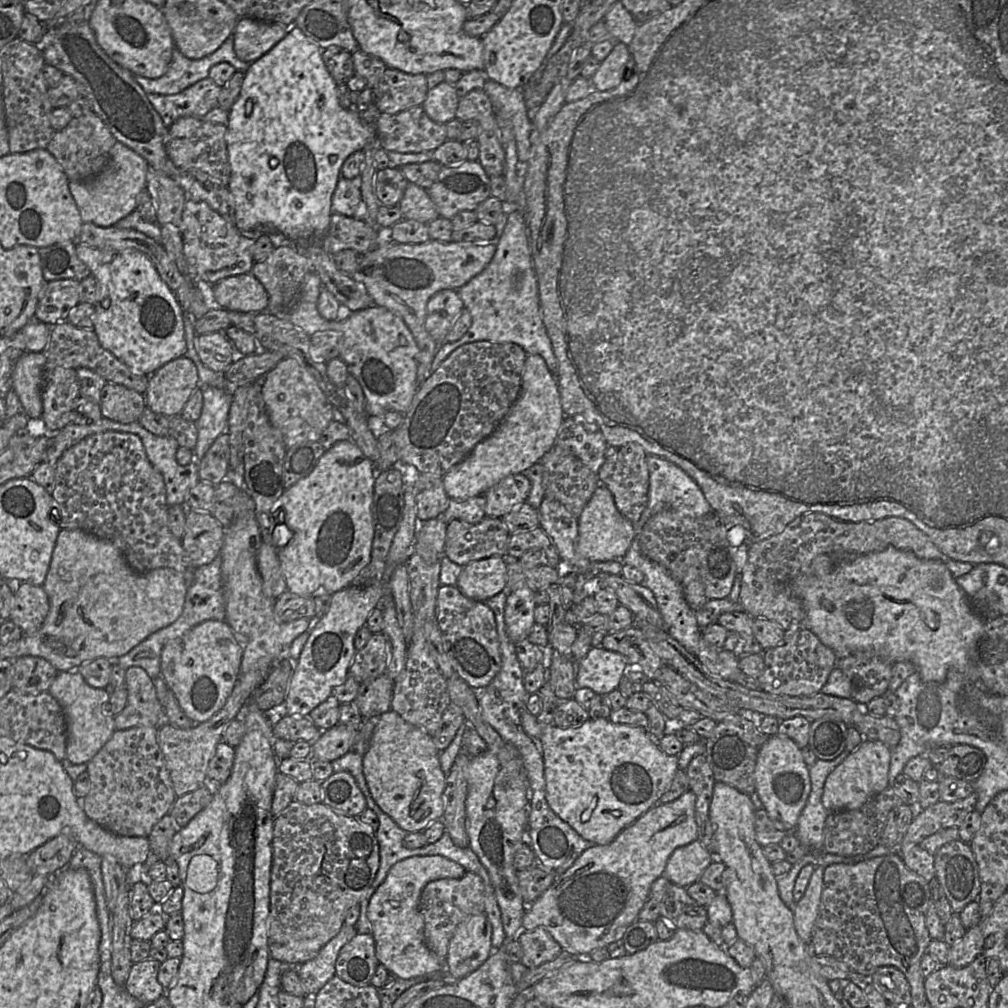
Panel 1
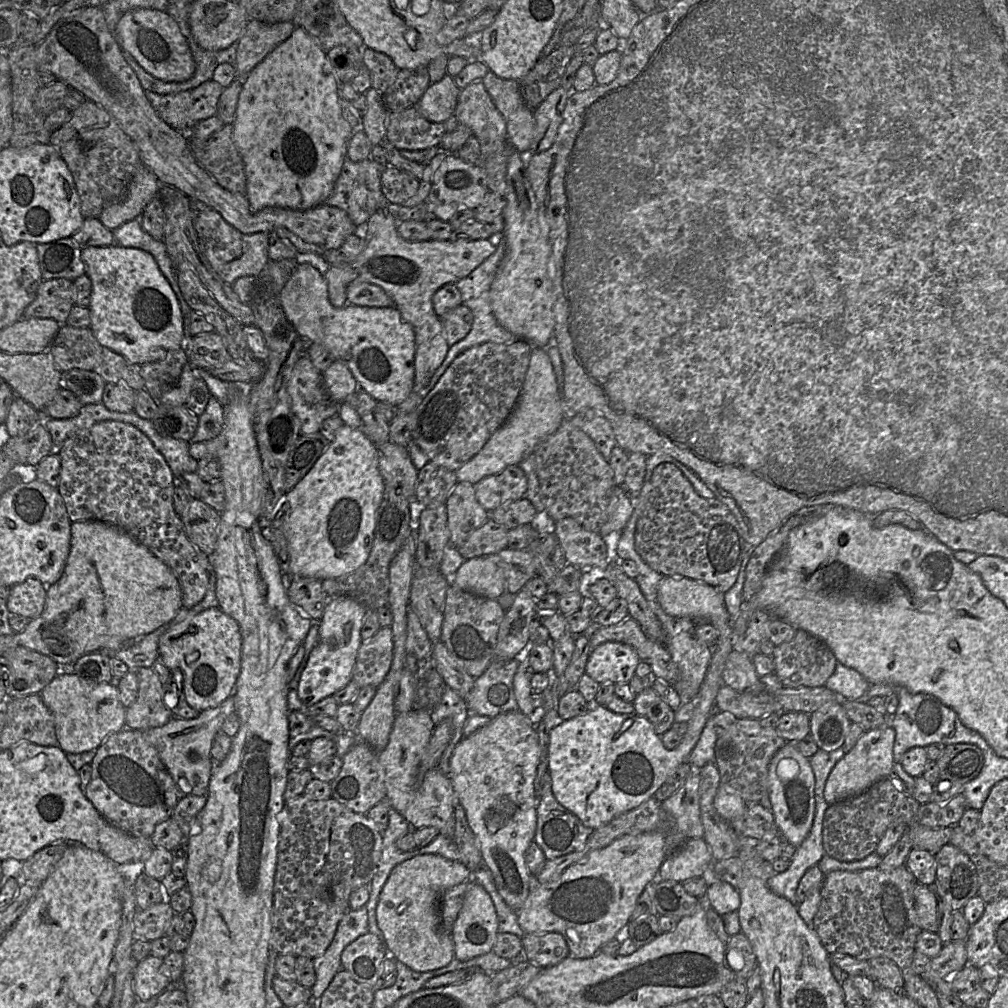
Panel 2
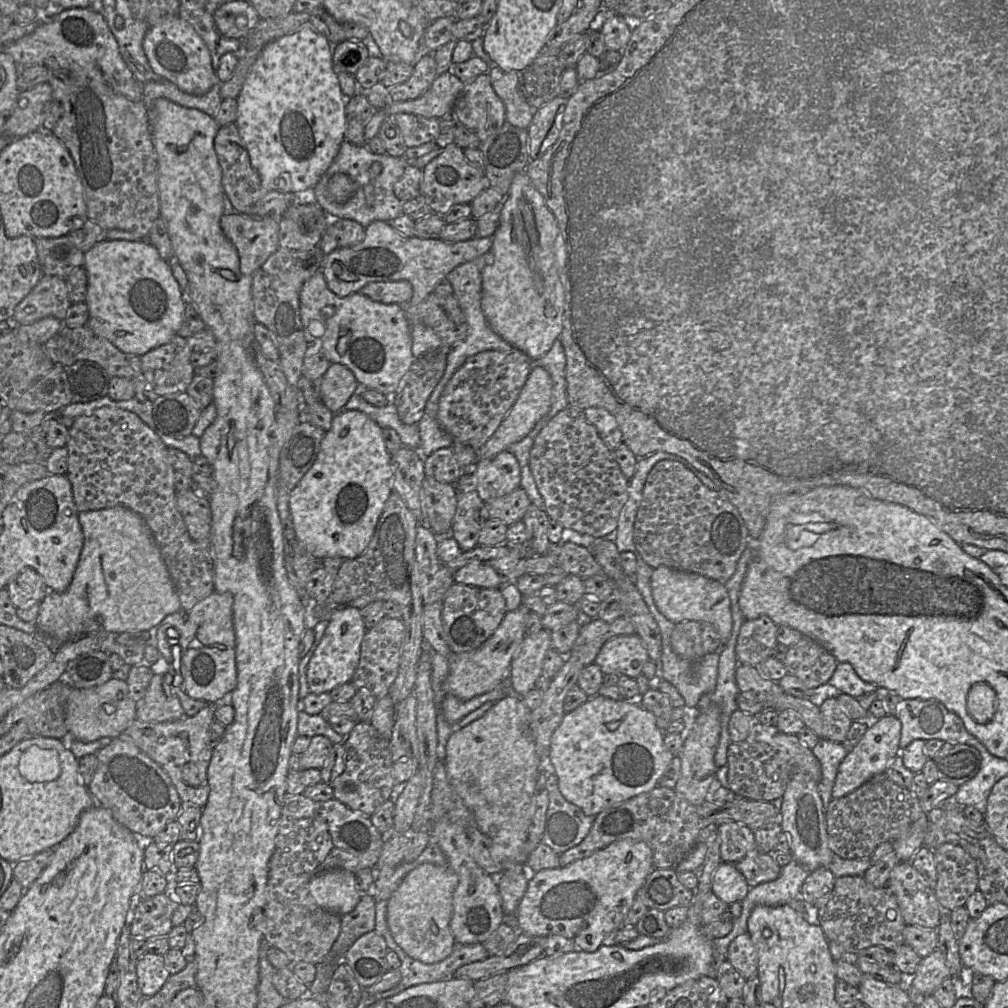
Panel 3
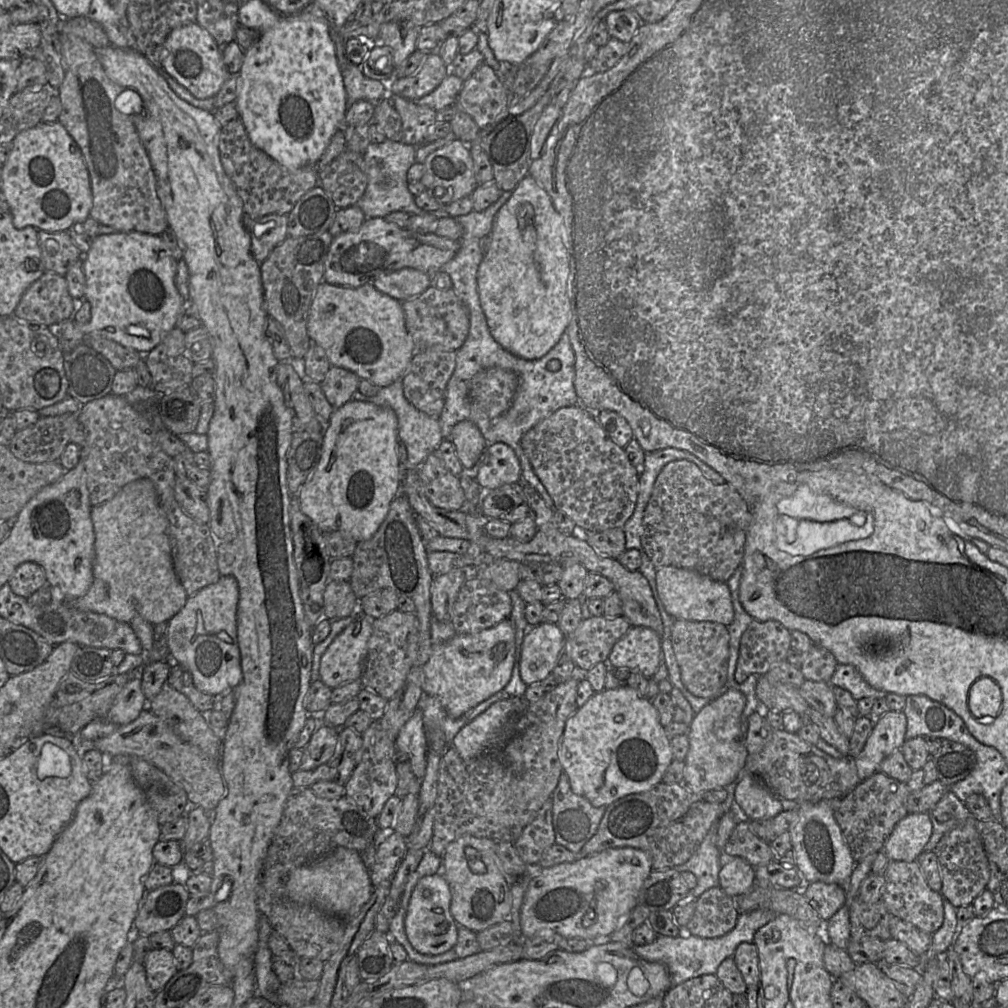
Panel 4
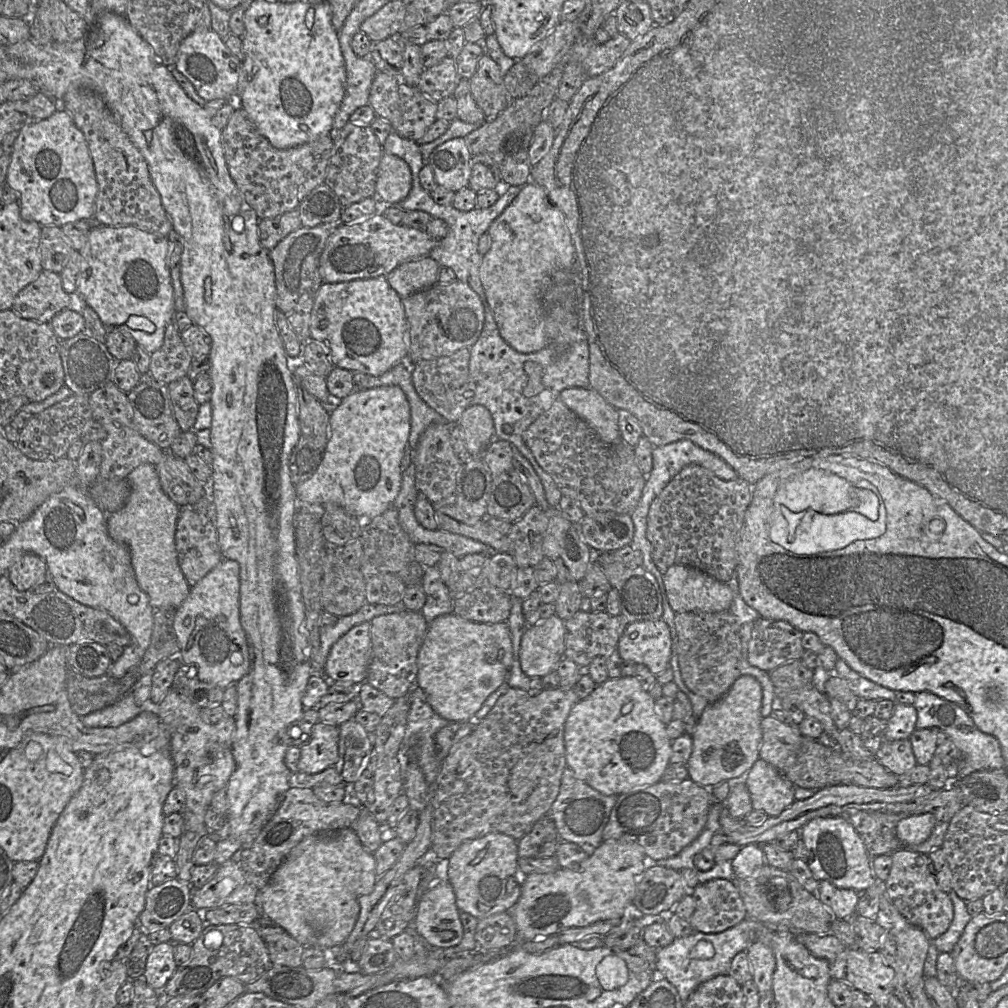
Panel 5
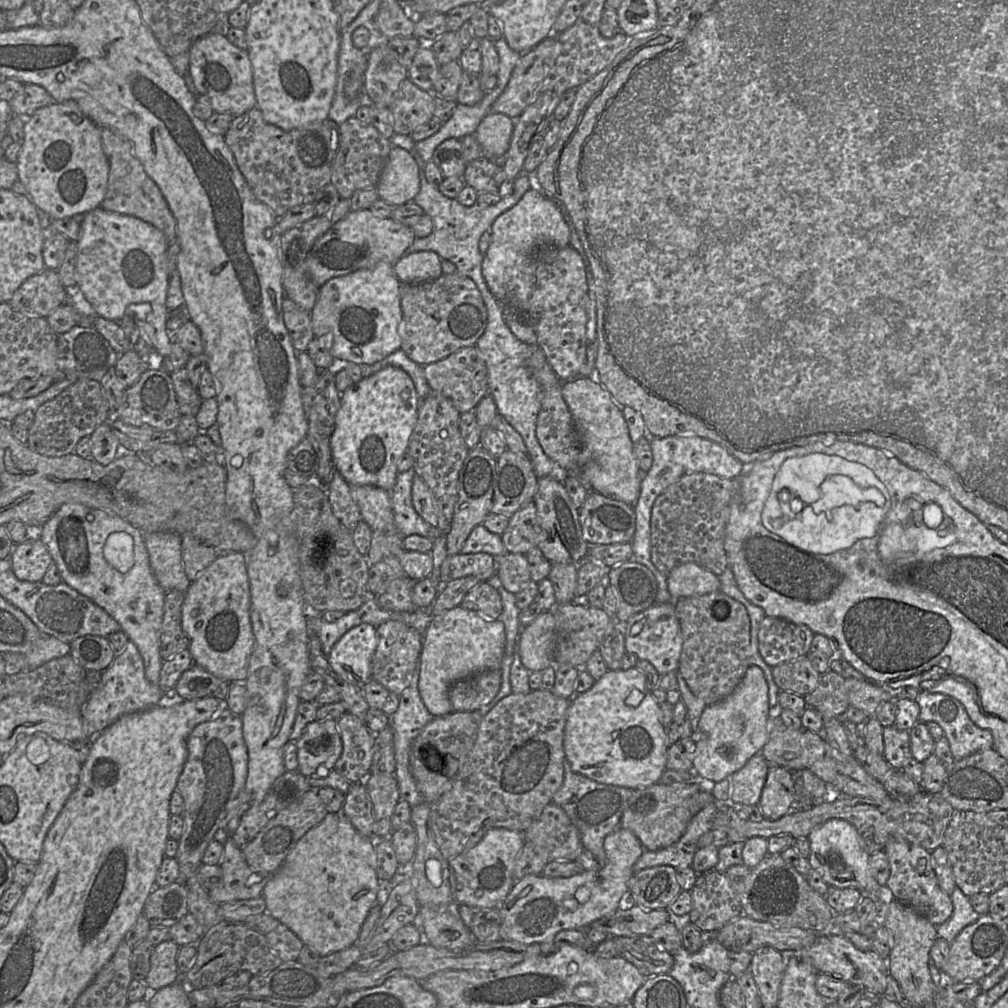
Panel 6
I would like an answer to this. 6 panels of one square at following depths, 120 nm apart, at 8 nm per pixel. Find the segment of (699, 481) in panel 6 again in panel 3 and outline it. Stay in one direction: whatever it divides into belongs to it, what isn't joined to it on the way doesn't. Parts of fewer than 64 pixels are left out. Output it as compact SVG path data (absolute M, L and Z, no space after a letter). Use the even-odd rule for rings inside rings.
M662 460L647 476L635 520L634 540L643 560L654 569L667 566L725 584L749 545L749 533L724 493L707 488L682 463Z

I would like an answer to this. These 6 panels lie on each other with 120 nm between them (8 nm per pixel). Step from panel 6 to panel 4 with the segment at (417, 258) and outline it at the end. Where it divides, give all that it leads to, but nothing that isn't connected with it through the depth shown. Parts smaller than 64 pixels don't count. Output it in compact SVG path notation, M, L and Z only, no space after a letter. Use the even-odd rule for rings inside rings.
M407 267L380 275L372 284L380 292L403 302L424 292L433 284L433 278L420 270Z

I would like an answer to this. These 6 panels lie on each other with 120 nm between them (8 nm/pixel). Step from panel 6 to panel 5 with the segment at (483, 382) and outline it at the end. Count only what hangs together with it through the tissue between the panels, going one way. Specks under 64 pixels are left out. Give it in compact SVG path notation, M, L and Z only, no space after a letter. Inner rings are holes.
M463 347L450 355L420 360L412 365L412 382L418 395L448 422L457 422L464 410L471 405L473 391L468 389L469 347Z

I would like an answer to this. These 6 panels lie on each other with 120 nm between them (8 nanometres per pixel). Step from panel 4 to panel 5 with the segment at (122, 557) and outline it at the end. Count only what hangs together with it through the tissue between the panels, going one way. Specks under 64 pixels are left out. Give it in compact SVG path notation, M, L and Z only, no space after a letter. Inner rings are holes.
M141 464L126 479L131 493L119 511L108 514L108 534L128 548L136 580L149 596L151 606L155 610L165 607L178 608L191 589L179 566L175 546L180 508L163 491L154 465Z

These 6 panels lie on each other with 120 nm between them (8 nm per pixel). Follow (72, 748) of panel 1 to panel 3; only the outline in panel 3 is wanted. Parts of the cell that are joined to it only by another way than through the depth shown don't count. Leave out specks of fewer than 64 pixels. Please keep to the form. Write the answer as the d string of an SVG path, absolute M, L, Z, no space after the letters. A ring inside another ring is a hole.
M109 679L91 688L74 687L65 704L65 724L74 739L91 742L119 737L136 719L137 703L130 697L126 680Z

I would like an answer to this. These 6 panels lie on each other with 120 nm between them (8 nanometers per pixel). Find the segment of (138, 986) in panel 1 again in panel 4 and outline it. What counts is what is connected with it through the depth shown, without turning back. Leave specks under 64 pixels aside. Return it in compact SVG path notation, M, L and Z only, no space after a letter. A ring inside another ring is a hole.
M151 949L143 961L147 983L155 993L178 971L170 950Z

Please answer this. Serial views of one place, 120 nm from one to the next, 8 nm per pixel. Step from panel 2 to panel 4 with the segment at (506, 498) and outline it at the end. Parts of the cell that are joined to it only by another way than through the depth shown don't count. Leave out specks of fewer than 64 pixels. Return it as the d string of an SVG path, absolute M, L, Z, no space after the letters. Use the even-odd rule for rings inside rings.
M503 442L488 444L476 464L476 481L490 491L504 484L518 482L521 467L513 449Z

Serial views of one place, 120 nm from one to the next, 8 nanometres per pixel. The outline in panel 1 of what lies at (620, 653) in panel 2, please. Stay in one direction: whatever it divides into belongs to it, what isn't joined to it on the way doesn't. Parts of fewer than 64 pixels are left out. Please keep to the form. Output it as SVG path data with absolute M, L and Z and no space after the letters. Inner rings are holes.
M602 646L591 647L576 664L577 688L586 687L596 694L608 695L618 689L627 666L621 654Z

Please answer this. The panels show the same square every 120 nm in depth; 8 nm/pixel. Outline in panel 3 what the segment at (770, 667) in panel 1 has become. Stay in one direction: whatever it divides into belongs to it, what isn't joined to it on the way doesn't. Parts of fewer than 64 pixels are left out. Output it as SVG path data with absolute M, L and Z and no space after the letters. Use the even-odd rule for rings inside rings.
M803 637L788 647L783 664L787 674L797 677L807 688L814 689L829 681L838 661L821 644Z

